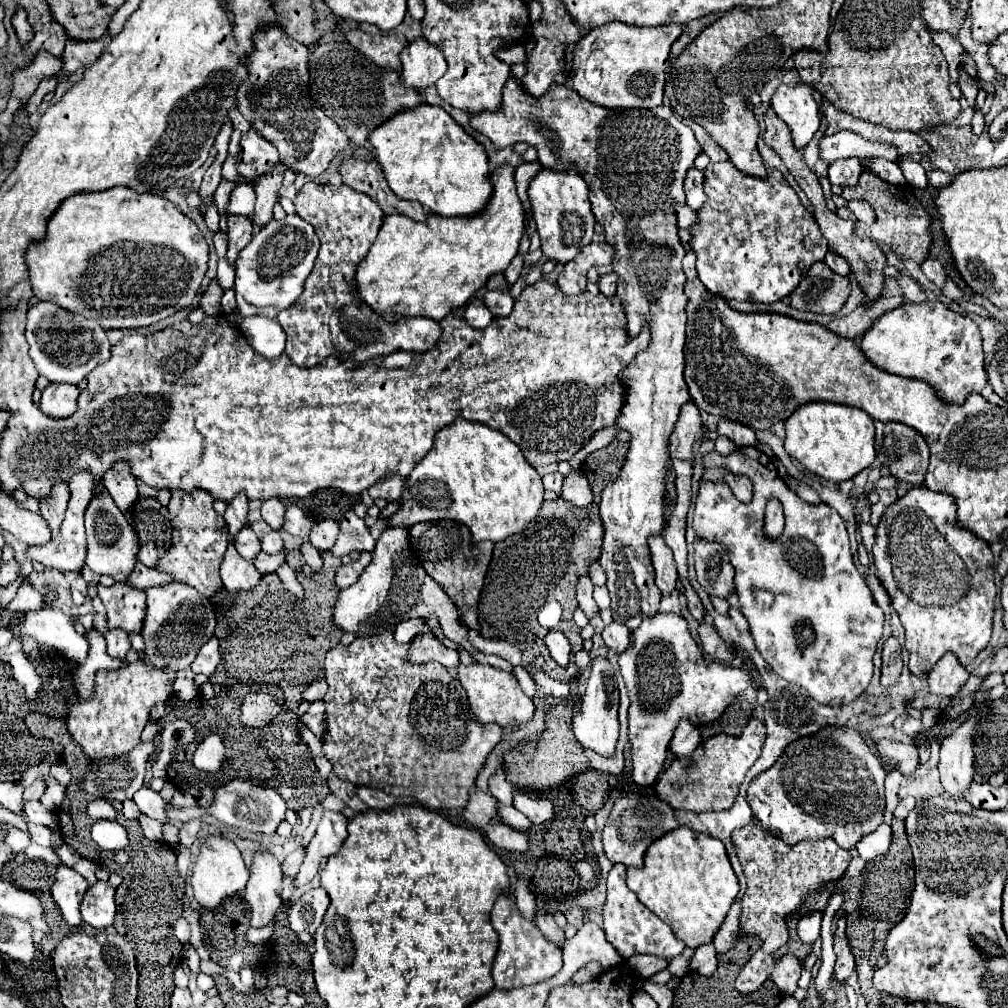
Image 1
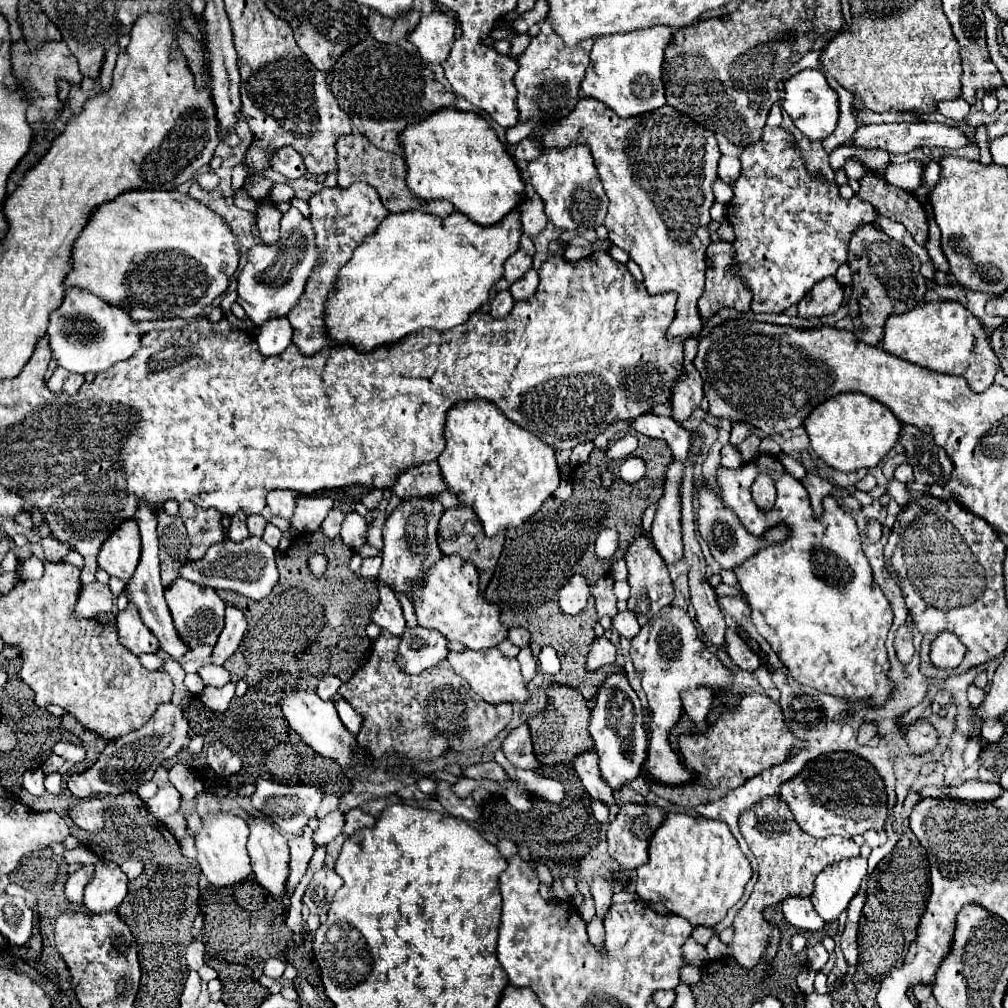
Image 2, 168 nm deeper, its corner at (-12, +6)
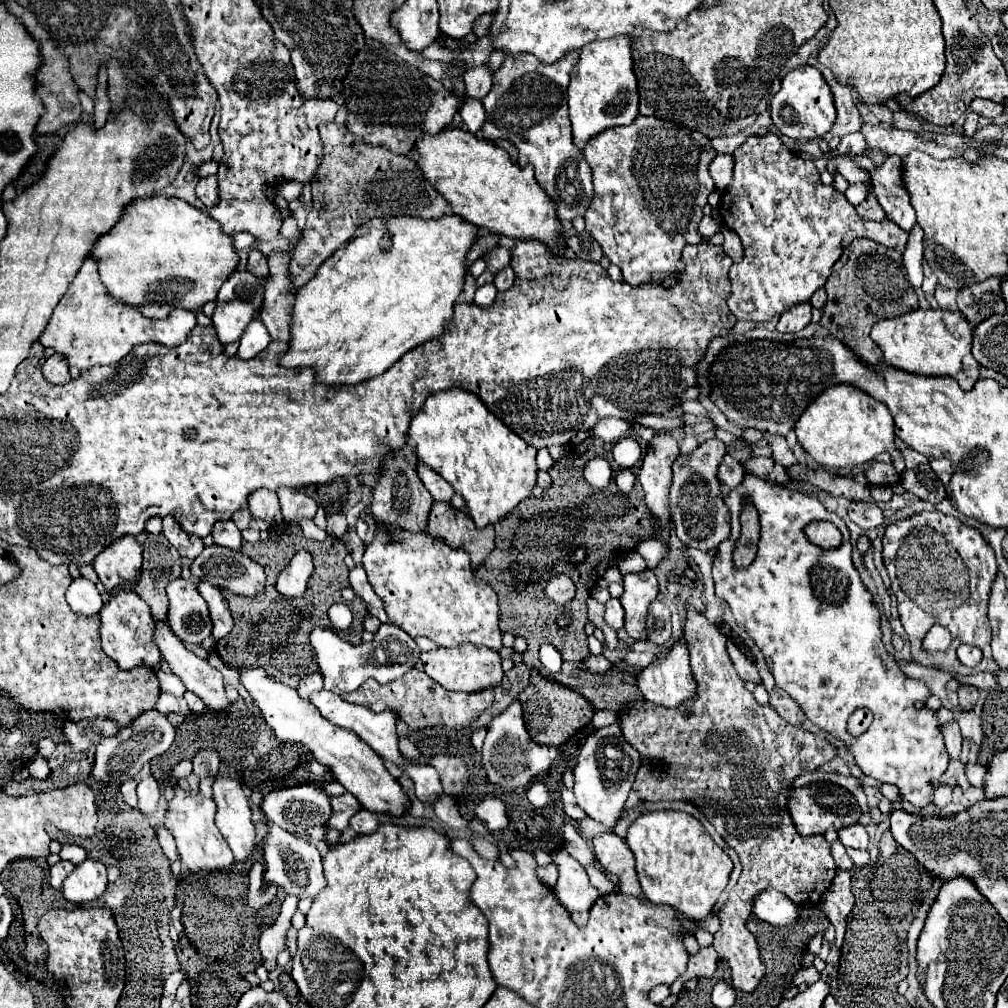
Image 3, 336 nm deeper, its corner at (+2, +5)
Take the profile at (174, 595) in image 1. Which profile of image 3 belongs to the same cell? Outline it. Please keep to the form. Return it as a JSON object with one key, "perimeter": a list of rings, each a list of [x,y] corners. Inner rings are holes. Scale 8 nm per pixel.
{"perimeter":[[[175,579],[167,587],[169,611],[167,623],[183,643],[201,643],[211,635],[207,603],[197,593],[197,585],[187,579]]]}

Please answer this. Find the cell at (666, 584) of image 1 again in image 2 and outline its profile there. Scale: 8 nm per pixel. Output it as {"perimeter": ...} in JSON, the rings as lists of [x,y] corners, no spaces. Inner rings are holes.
{"perimeter":[[[669,462],[665,470],[663,496],[657,502],[657,512],[653,518],[651,538],[655,542],[657,552],[663,560],[677,562],[683,558],[683,542],[681,542],[681,482],[683,482],[683,462]]]}

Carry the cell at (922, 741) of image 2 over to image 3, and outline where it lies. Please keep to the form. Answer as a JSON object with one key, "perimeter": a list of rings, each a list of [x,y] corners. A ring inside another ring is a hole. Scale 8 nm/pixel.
{"perimeter":[[[747,473],[743,481],[735,489],[731,489],[727,497],[723,497],[723,501],[731,513],[731,537],[721,543],[713,559],[715,591],[717,597],[729,603],[737,625],[749,633],[749,637],[765,655],[765,661],[777,685],[801,705],[807,719],[811,719],[817,727],[829,731],[833,737],[843,739],[851,747],[855,761],[865,775],[883,783],[897,785],[901,789],[901,797],[911,801],[915,807],[925,807],[927,803],[931,803],[933,781],[943,775],[949,763],[943,735],[937,725],[935,711],[929,711],[927,707],[915,707],[917,701],[925,703],[929,695],[927,687],[921,681],[905,677],[893,655],[883,649],[879,611],[871,599],[871,593],[861,583],[857,569],[853,567],[849,529],[845,521],[827,511],[817,497],[793,491],[785,485],[767,483],[765,479],[759,479],[751,473]],[[743,497],[751,497],[753,505],[759,511],[761,539],[755,561],[745,569],[737,569],[733,565],[733,551],[739,539],[739,513]],[[811,521],[831,521],[843,535],[841,545],[833,551],[825,551],[823,547],[813,545],[803,533],[803,527]],[[859,707],[871,709],[873,723],[863,735],[853,737],[847,731],[847,719]]]}

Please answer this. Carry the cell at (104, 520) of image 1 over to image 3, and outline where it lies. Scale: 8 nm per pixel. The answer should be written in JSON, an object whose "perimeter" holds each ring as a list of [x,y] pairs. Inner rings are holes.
{"perimeter":[[[123,535],[117,541],[113,541],[97,559],[91,563],[93,569],[99,575],[99,581],[111,591],[113,587],[139,579],[139,569],[141,569],[141,547],[135,541],[133,535]]]}

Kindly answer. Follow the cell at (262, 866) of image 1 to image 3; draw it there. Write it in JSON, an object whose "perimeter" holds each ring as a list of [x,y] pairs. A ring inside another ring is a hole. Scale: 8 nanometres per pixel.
{"perimeter":[[[217,775],[213,783],[213,799],[217,803],[217,827],[229,843],[235,861],[247,863],[255,851],[255,825],[251,821],[251,809],[241,789],[241,781],[235,777]]]}

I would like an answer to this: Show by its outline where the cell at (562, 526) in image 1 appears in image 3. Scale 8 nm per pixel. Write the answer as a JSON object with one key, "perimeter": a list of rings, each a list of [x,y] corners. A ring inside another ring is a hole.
{"perimeter":[[[589,437],[585,443],[573,447],[567,451],[567,455],[563,455],[563,459],[559,459],[551,469],[549,469],[549,475],[553,477],[553,485],[545,491],[545,495],[541,499],[525,499],[521,501],[509,517],[505,517],[503,521],[499,521],[495,525],[495,549],[491,551],[491,555],[481,563],[481,567],[475,571],[477,579],[489,583],[497,595],[499,595],[499,629],[501,631],[509,631],[513,633],[515,637],[525,637],[527,641],[527,651],[523,653],[523,663],[529,667],[529,669],[537,669],[543,677],[551,679],[551,675],[545,671],[545,667],[541,665],[539,661],[539,645],[541,643],[551,643],[559,649],[561,657],[563,657],[563,669],[555,675],[555,681],[573,689],[575,693],[579,693],[581,697],[585,697],[589,703],[593,703],[595,709],[607,709],[607,711],[615,711],[619,713],[623,707],[627,707],[627,703],[635,703],[635,701],[643,701],[643,695],[637,687],[637,677],[629,671],[607,671],[605,675],[599,675],[599,673],[589,673],[589,671],[577,671],[577,665],[587,657],[589,649],[587,649],[587,635],[583,631],[585,623],[587,623],[587,605],[585,605],[585,599],[589,597],[589,591],[591,587],[597,583],[597,579],[601,579],[603,571],[607,569],[607,563],[609,563],[609,557],[613,553],[627,553],[629,549],[633,549],[635,541],[639,537],[653,537],[653,525],[651,525],[651,515],[649,515],[649,509],[645,507],[645,495],[643,495],[643,489],[641,489],[641,483],[635,483],[633,491],[631,493],[619,493],[615,483],[611,481],[609,487],[605,489],[595,489],[591,485],[585,483],[583,479],[583,467],[589,459],[595,459],[595,457],[603,457],[603,459],[611,459],[613,467],[615,467],[615,461],[613,461],[613,455],[611,451],[605,449],[605,441],[603,439],[597,439],[597,437]],[[577,547],[585,547],[585,561],[581,563],[571,563],[569,557],[571,553],[577,549]],[[559,573],[565,573],[565,575],[571,575],[575,587],[577,587],[577,595],[571,603],[571,623],[569,627],[561,629],[555,625],[555,617],[557,617],[557,611],[553,605],[549,605],[545,601],[545,595],[543,595],[543,589],[545,589],[545,583],[553,577],[553,575],[559,575]]]}

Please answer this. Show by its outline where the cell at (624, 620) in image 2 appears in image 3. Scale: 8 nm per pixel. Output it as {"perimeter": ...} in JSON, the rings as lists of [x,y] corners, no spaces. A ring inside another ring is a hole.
{"perimeter":[[[609,599],[607,601],[607,611],[605,611],[605,621],[611,629],[621,629],[623,627],[623,607],[619,603],[619,599]]]}

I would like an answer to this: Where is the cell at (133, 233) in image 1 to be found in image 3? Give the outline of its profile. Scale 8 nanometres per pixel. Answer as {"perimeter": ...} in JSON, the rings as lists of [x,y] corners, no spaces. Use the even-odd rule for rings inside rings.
{"perimeter":[[[165,195],[135,199],[125,207],[121,221],[95,239],[89,257],[97,259],[99,277],[109,295],[121,303],[129,303],[129,307],[137,307],[137,311],[151,319],[165,319],[175,307],[197,311],[205,303],[215,301],[219,287],[239,263],[231,237],[223,233],[221,225],[209,213],[199,211],[183,199]]]}

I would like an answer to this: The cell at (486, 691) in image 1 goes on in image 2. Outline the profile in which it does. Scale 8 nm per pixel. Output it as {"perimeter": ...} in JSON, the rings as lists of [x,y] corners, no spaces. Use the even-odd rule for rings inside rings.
{"perimeter":[[[497,648],[491,650],[463,650],[463,652],[449,652],[447,662],[455,674],[467,680],[471,690],[479,694],[485,702],[499,704],[499,702],[527,702],[529,692],[525,680],[519,672],[519,662],[515,658],[503,656]]]}

